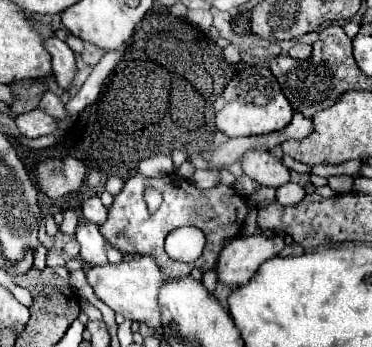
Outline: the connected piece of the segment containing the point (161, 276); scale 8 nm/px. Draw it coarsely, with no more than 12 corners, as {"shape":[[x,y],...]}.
{"shape":[[155,258],[93,266],[87,282],[127,320],[161,328]]}

